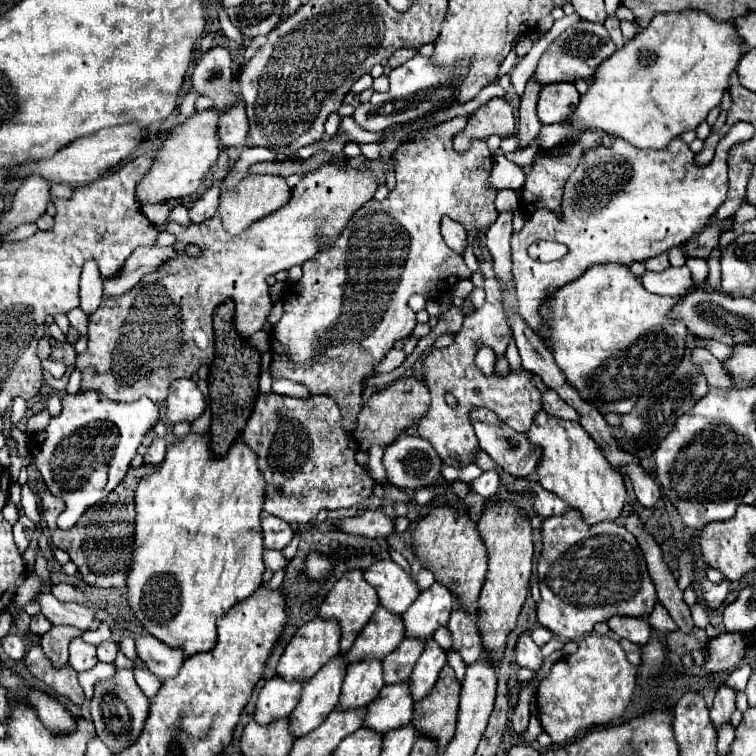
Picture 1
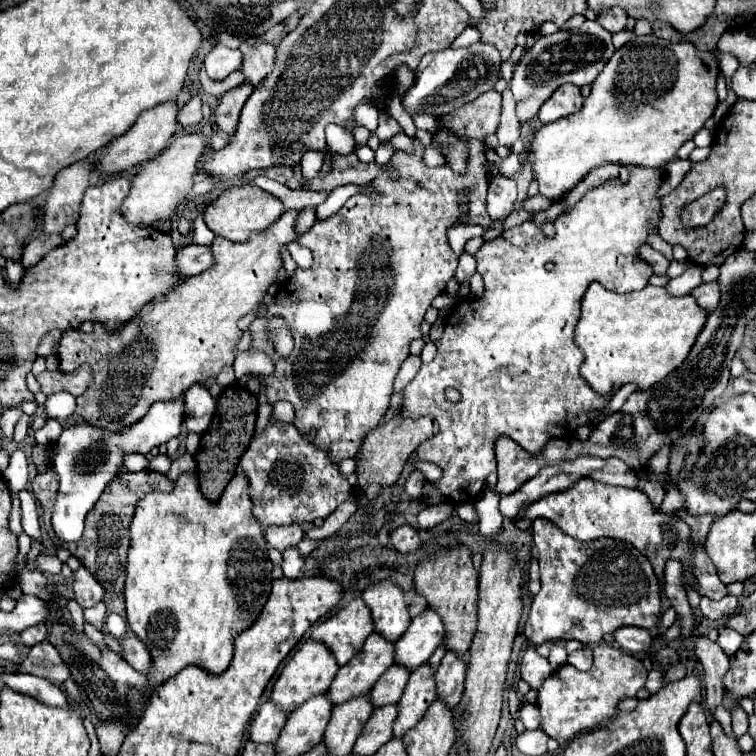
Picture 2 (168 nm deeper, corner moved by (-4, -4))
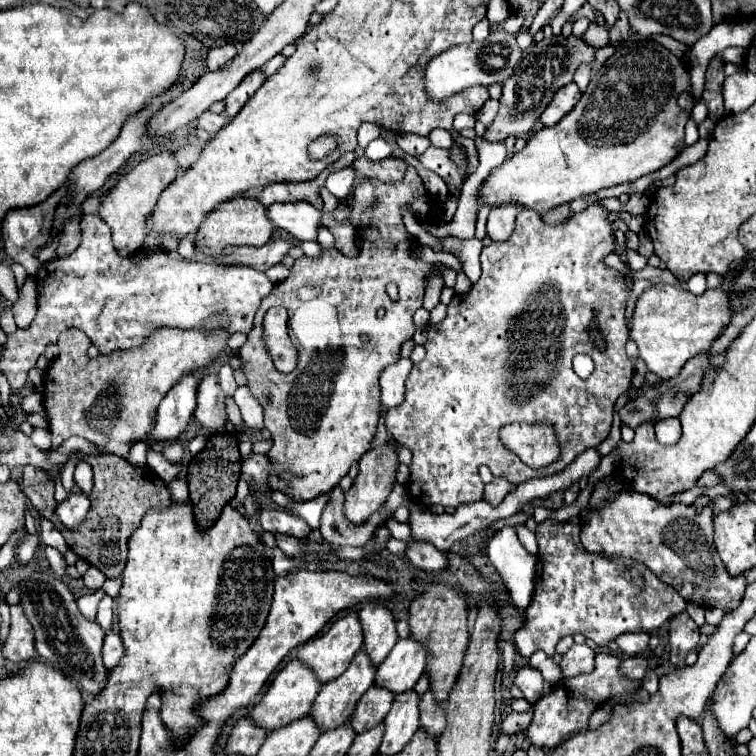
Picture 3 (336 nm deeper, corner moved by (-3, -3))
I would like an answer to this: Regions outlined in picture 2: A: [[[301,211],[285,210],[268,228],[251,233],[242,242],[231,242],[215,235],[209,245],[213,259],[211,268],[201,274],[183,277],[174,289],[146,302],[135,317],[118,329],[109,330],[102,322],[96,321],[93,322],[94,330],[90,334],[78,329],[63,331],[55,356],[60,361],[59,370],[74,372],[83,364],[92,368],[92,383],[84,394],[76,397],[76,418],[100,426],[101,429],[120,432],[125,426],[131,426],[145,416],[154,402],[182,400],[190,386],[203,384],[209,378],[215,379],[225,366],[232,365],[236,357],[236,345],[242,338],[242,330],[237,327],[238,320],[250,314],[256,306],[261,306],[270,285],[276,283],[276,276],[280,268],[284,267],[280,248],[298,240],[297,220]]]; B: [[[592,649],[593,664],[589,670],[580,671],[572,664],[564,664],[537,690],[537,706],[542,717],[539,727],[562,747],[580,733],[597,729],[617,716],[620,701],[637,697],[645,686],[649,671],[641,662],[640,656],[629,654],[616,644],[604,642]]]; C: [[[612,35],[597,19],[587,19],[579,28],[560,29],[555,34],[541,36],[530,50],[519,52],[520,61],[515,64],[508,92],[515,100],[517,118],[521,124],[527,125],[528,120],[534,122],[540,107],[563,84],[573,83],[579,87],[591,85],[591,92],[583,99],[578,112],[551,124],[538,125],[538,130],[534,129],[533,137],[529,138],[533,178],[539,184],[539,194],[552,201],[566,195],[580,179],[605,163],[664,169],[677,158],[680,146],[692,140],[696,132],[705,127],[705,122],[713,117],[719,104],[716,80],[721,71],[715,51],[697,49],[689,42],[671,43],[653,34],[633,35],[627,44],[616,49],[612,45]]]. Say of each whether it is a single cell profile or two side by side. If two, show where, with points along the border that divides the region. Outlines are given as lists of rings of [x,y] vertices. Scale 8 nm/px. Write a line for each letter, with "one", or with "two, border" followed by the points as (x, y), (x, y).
A: one
B: one
C: two, border (616, 49), (597, 74), (592, 84)

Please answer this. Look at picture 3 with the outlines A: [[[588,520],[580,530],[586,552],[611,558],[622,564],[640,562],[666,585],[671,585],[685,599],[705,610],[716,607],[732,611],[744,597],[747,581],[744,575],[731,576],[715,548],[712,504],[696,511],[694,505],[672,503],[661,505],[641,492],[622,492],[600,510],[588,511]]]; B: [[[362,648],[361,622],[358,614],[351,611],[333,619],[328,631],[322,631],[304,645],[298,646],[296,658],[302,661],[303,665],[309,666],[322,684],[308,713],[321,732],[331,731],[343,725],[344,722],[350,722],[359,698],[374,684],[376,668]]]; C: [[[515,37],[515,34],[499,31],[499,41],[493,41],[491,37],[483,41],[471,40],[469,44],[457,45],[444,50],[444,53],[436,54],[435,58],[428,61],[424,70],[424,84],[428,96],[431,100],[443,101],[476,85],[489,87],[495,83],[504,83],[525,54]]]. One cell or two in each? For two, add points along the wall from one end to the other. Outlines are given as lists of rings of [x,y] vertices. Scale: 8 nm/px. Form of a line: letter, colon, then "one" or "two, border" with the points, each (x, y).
A: one
B: two, border (361, 650), (350, 660), (344, 671), (322, 685)
C: one

